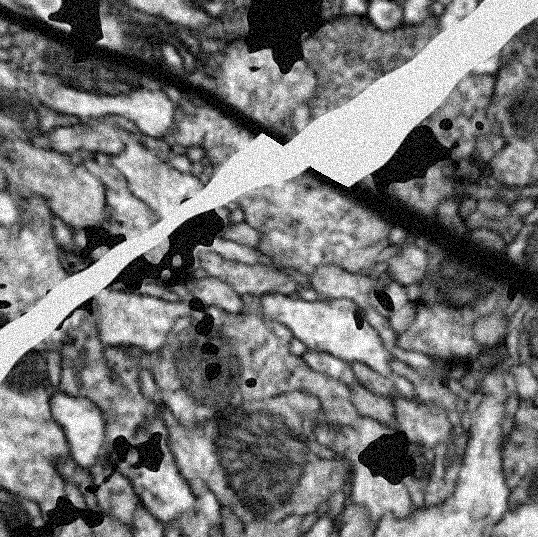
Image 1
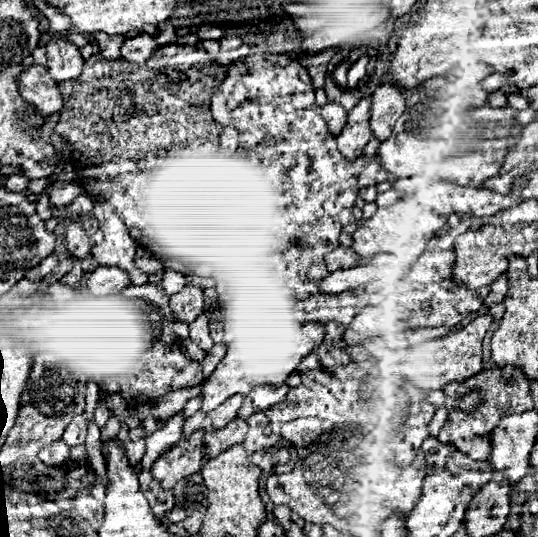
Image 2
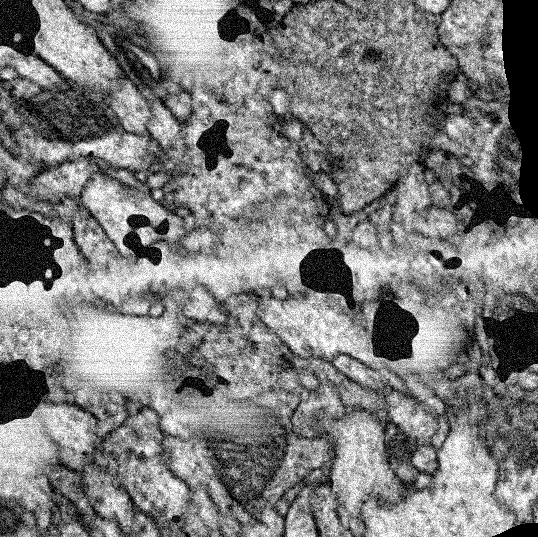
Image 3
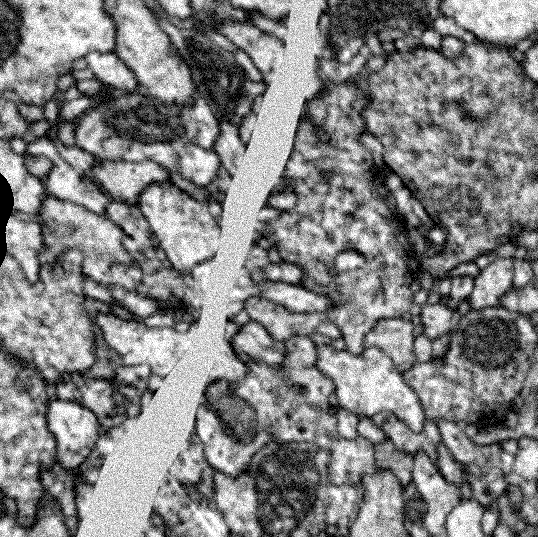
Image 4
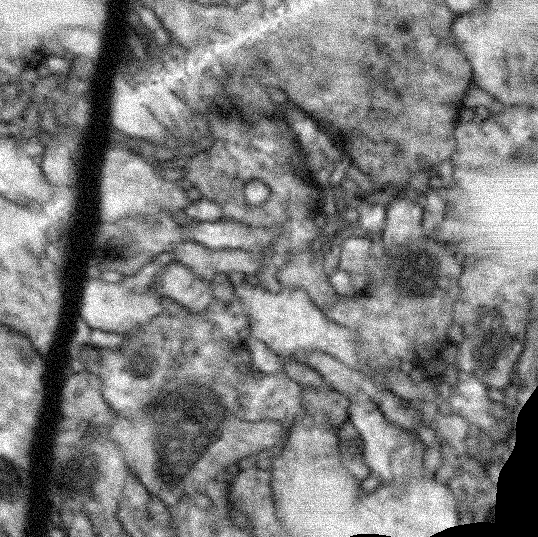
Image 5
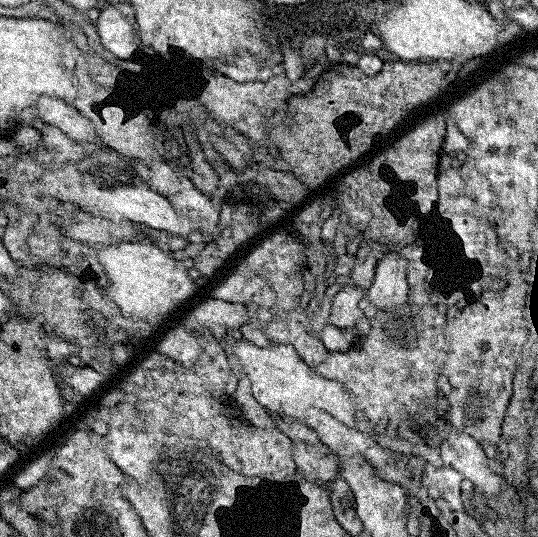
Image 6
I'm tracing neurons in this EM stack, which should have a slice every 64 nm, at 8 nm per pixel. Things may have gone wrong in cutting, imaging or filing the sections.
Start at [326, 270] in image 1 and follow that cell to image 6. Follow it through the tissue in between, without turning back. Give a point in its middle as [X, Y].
[294, 329]

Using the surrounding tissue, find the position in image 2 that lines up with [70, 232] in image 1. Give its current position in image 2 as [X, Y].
[493, 286]

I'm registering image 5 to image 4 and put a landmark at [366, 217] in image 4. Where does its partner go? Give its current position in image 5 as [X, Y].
[267, 149]

